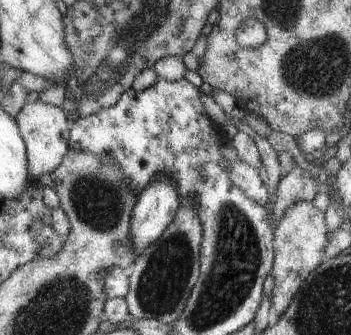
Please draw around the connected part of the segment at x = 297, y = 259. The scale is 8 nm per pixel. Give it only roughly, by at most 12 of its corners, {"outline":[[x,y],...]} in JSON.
{"outline":[[295,200],[275,228],[277,316],[323,264],[325,212]]}

